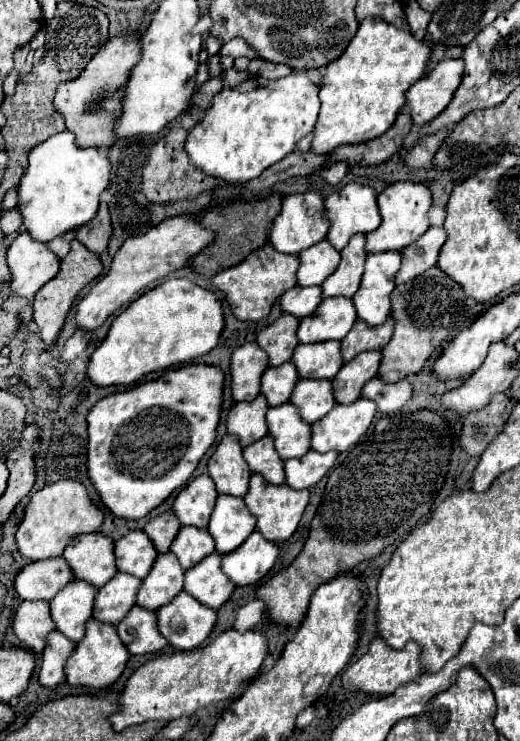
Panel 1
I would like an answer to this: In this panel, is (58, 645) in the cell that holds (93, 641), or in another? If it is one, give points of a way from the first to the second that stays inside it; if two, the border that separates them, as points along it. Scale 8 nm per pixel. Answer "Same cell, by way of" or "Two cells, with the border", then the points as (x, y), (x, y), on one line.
Two cells, with the border (66, 682), (65, 665), (67, 664), (68, 658), (73, 654), (73, 651), (77, 646), (77, 642)

